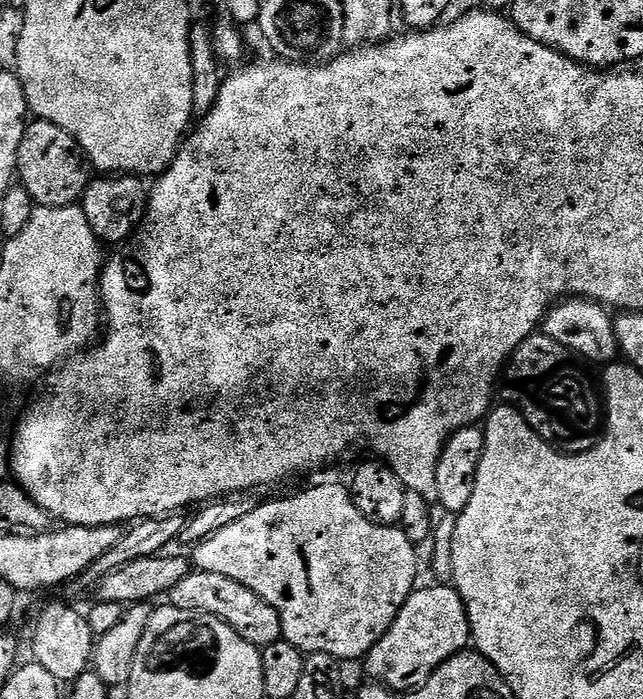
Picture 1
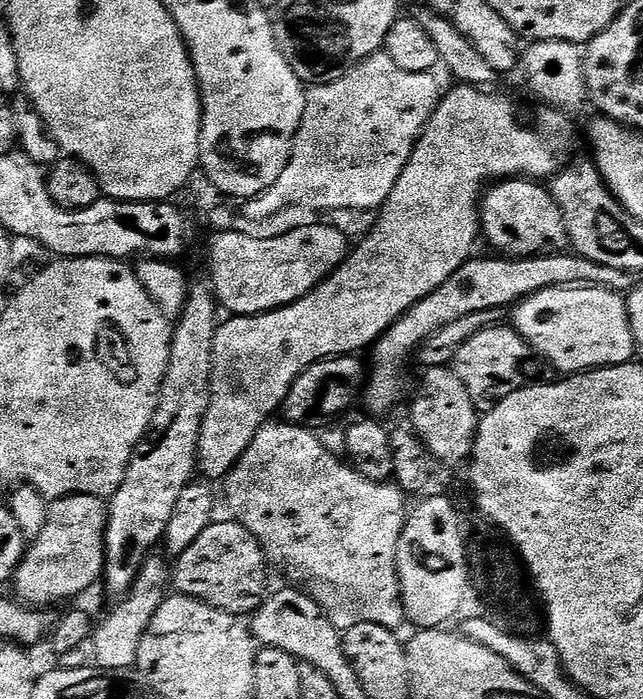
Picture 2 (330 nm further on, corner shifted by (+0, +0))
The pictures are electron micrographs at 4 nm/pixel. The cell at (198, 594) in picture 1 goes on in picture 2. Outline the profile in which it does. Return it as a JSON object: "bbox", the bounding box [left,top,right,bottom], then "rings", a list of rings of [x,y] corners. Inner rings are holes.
{"bbox":[171,518,270,617],"rings":[[[231,518],[217,519],[180,556],[171,569],[171,583],[181,596],[214,606],[231,616],[251,617],[269,595],[270,565],[258,538]]]}

